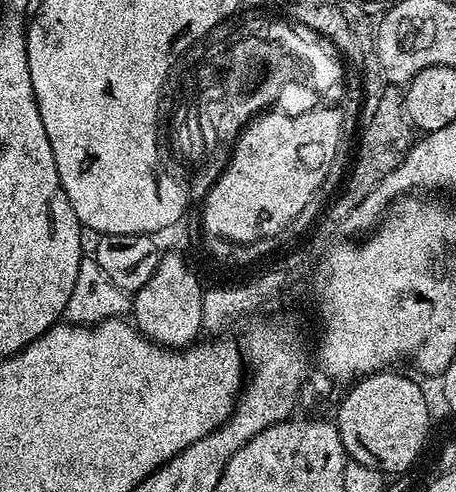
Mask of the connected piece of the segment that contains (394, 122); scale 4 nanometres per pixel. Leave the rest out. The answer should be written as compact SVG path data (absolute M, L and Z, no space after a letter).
M388 84L382 92L377 112L370 124L363 127L358 143L358 154L347 175L342 194L329 205L334 220L344 218L351 208L356 208L378 186L383 177L388 176L405 158L414 141L414 127L405 110L405 89L398 84Z

